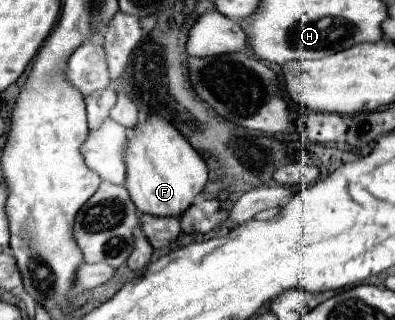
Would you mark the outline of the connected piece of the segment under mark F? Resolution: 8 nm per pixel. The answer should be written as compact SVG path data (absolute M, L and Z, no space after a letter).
M150 115L146 121L140 121L134 131L128 135L126 147L126 189L140 213L154 215L154 217L182 217L184 211L192 205L194 197L204 189L208 179L208 167L204 159L188 145L188 141L162 117Z

